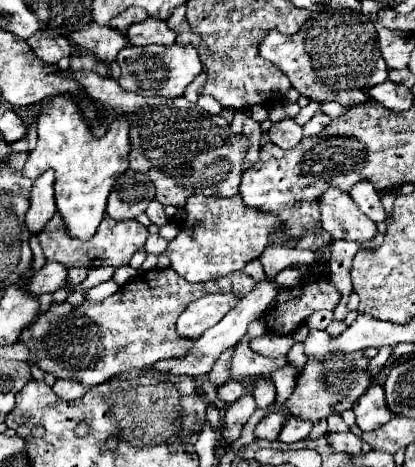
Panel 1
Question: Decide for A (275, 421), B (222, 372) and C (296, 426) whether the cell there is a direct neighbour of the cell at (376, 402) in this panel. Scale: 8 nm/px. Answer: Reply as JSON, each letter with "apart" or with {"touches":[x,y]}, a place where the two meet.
{"A":"apart","B":"apart","C":"apart"}

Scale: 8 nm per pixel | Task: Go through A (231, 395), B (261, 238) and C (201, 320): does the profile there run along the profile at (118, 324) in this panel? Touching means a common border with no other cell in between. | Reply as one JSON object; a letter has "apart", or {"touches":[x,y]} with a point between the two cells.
{"A":"apart","B":{"touches":[201,281]},"C":{"touches":[196,300]}}

